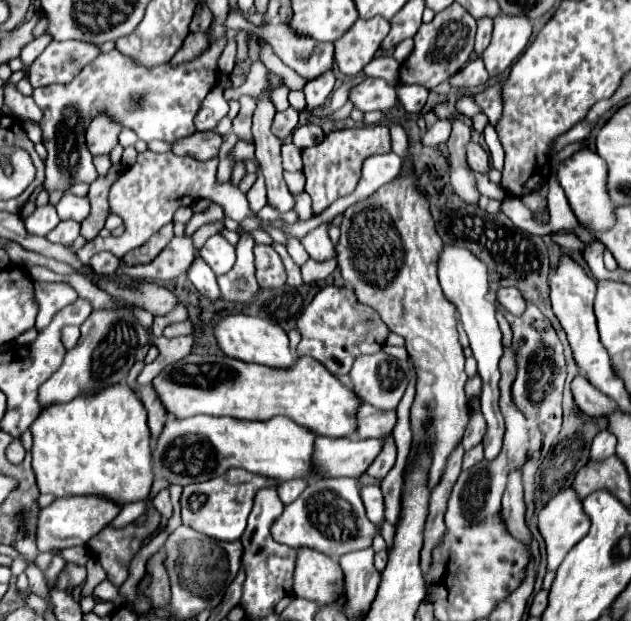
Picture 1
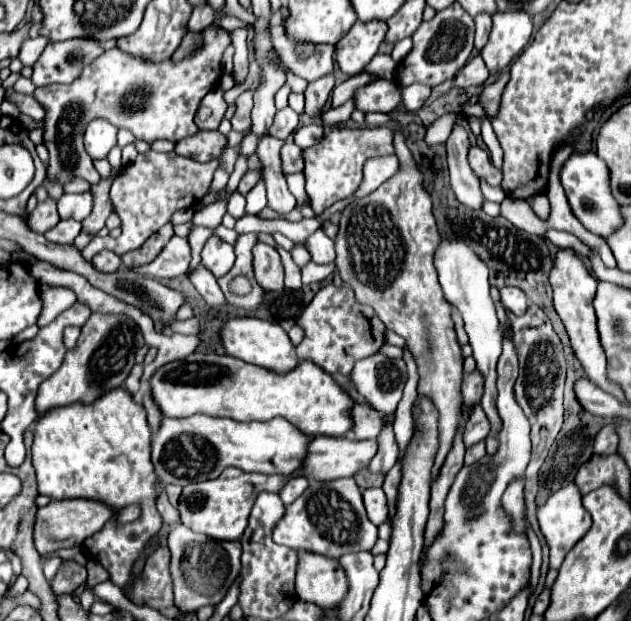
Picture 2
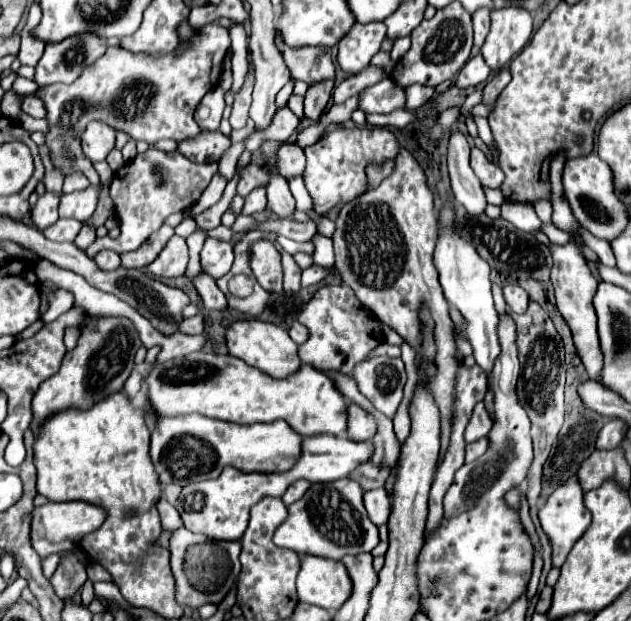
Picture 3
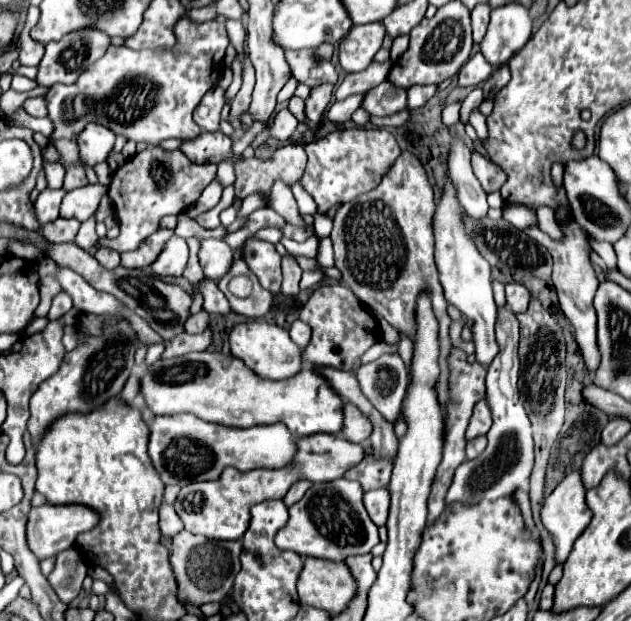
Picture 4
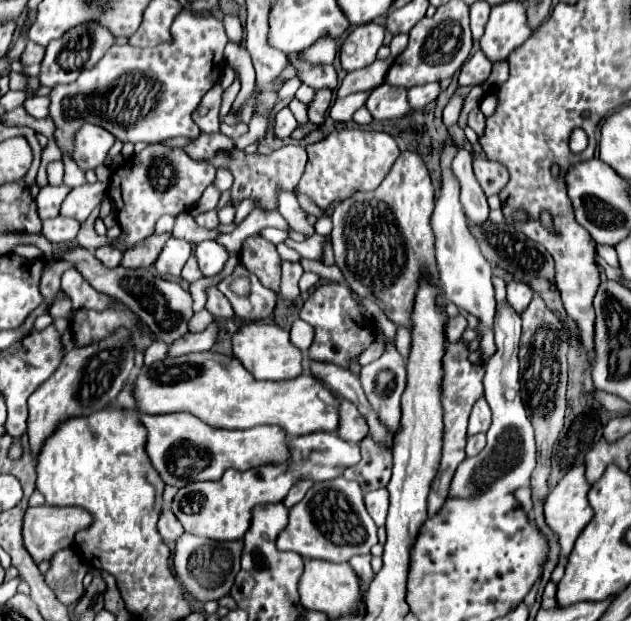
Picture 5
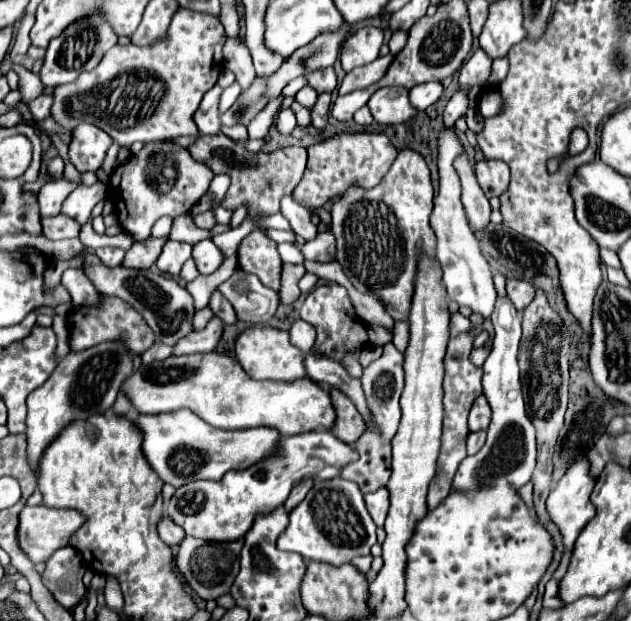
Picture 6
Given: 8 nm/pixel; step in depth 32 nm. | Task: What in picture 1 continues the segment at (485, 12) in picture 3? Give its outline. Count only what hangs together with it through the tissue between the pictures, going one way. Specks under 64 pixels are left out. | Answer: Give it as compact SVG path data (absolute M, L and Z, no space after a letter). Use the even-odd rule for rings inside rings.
M488 16L478 18L476 24L478 24L478 32L476 32L476 48L474 50L480 56L480 52L488 46L488 40L492 36L492 18L488 18Z

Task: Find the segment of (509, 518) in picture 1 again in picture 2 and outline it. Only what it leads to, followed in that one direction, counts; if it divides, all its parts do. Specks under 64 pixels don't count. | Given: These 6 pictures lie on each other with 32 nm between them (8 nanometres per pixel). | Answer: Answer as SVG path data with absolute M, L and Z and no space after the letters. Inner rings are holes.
M514 480L514 484L504 492L502 496L502 506L504 510L514 516L514 528L518 532L524 532L524 520L522 520L522 512L524 512L524 494L522 494L522 482Z

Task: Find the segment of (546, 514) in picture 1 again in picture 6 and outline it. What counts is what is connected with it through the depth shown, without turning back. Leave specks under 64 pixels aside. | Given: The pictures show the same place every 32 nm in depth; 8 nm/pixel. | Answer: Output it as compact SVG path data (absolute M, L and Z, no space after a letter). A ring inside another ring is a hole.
M582 458L582 460L574 462L572 468L566 470L566 474L562 476L562 480L552 488L550 496L546 498L548 514L558 524L558 528L560 528L560 532L564 536L564 548L566 550L572 550L574 548L574 542L576 542L578 534L594 518L596 508L590 502L590 494L592 494L594 484L596 484L596 480L590 476L590 462L588 462L588 458Z

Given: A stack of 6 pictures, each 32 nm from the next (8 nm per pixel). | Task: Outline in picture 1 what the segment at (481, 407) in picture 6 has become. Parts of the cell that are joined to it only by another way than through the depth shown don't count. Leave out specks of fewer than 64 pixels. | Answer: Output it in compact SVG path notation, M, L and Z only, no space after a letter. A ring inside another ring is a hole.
M472 412L470 414L470 422L468 422L468 426L464 430L464 436L462 436L464 450L480 444L482 438L484 438L484 434L486 434L486 420L484 420L482 412Z

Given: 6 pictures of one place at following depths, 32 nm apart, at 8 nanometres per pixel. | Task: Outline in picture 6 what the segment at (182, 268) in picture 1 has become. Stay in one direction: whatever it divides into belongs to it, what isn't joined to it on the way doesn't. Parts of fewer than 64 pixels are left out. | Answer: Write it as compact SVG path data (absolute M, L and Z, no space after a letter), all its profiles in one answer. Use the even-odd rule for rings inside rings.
M168 240L168 242L164 244L164 250L162 250L156 266L158 266L158 270L160 270L162 274L178 276L182 264L190 258L190 252L192 252L192 246L190 246L190 244Z

